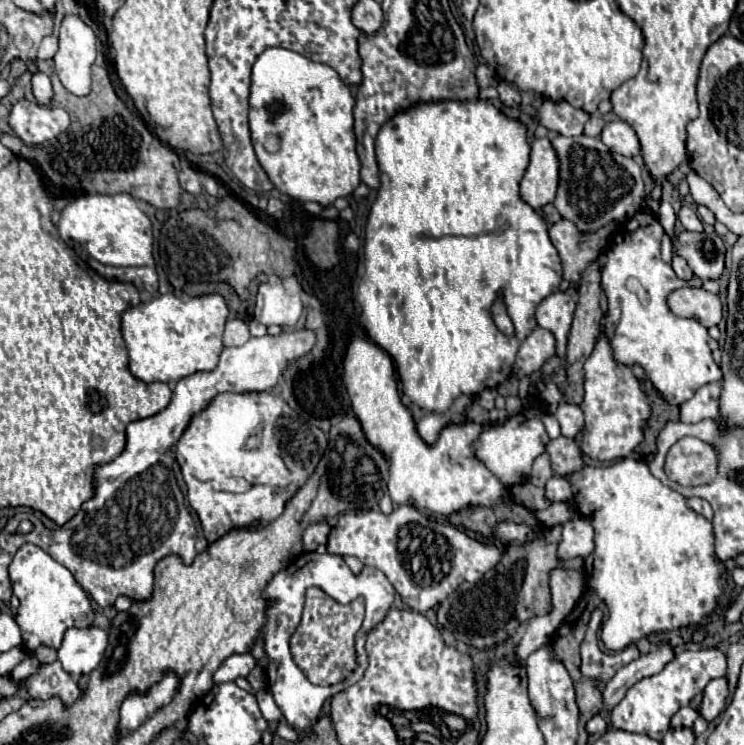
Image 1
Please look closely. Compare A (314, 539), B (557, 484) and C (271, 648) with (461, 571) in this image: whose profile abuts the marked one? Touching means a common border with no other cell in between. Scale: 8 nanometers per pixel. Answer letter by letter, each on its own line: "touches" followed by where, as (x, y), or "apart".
A: touches (328, 533)
B: apart
C: touches (384, 576)

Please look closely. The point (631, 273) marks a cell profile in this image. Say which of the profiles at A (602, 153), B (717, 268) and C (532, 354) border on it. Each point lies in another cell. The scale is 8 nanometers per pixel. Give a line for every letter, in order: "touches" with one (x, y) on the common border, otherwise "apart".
A: touches (631, 216)
B: touches (699, 277)
C: apart

